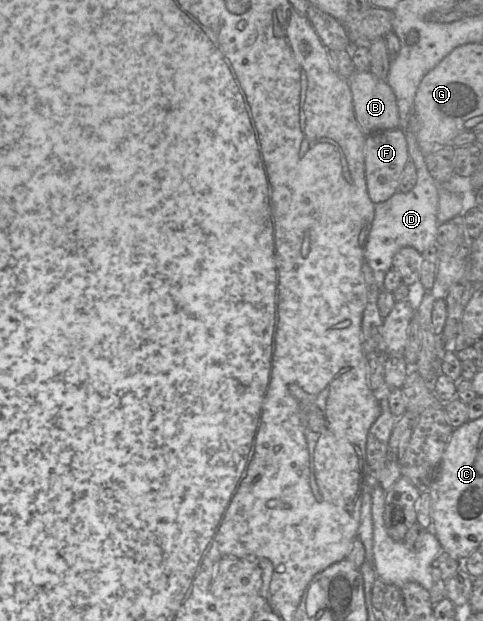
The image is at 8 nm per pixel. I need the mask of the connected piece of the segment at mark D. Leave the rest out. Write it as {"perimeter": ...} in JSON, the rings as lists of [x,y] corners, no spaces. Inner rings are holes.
{"perimeter":[[[408,127],[404,133],[410,161],[417,170],[416,185],[410,192],[397,192],[387,201],[375,205],[374,219],[365,245],[365,260],[380,290],[383,290],[386,274],[393,268],[393,257],[401,248],[412,247],[422,254],[436,243],[438,233],[439,187],[430,175],[425,155],[418,146],[417,132],[412,132]]]}

